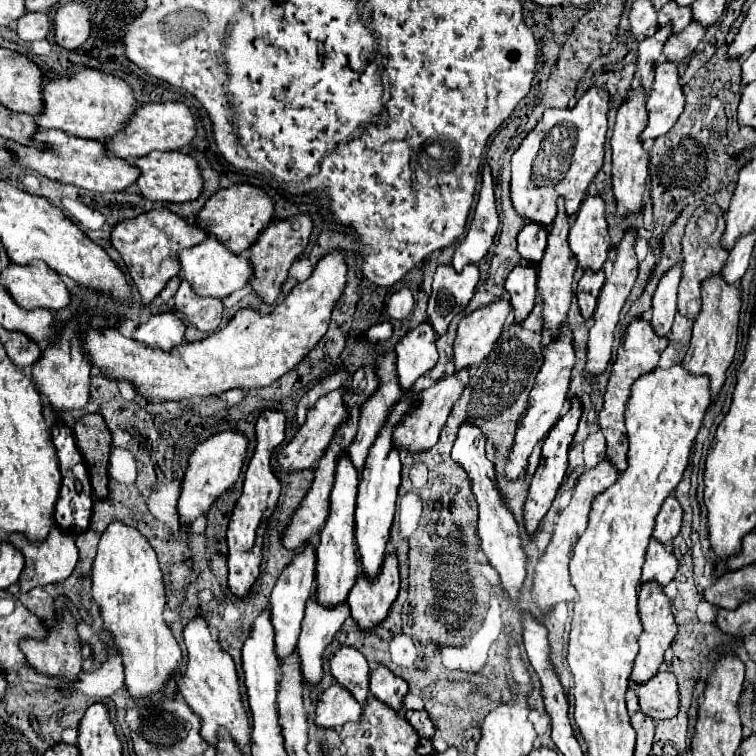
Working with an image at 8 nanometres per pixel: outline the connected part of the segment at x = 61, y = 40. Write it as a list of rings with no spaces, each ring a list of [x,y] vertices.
[[[60,5],[52,15],[54,43],[62,49],[78,49],[90,35],[90,11],[84,5]]]

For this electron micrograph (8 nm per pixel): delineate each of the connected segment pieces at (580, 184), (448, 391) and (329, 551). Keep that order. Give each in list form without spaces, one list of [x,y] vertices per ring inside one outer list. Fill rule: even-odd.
[[[592,87],[574,109],[546,109],[538,125],[526,135],[512,155],[510,199],[514,211],[532,223],[550,227],[556,217],[556,199],[564,197],[566,213],[578,213],[588,185],[602,169],[604,141],[608,131],[608,93]],[[568,161],[568,169],[566,169]]]
[[[460,371],[450,377],[440,379],[434,387],[420,391],[420,397],[418,397],[420,405],[414,409],[414,413],[408,413],[408,417],[404,417],[404,421],[394,429],[394,445],[404,447],[414,453],[428,451],[432,445],[436,445],[438,435],[450,415],[450,409],[460,399],[460,393],[464,391],[464,385],[468,385],[468,379],[470,379],[468,371]]]
[[[348,453],[338,457],[336,463],[336,479],[334,487],[330,491],[330,513],[326,519],[326,525],[320,531],[320,543],[316,549],[316,581],[318,591],[316,597],[324,605],[338,605],[348,599],[348,589],[352,587],[352,581],[356,581],[360,567],[360,555],[358,545],[354,537],[354,509],[356,509],[356,487],[358,487],[358,471],[352,465]]]

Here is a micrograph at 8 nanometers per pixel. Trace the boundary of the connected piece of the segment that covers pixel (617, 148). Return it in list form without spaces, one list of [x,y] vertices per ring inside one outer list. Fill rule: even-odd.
[[[642,89],[630,91],[624,105],[620,105],[616,115],[616,125],[612,131],[612,191],[616,197],[616,215],[630,215],[640,213],[644,207],[644,191],[648,179],[648,153],[640,143],[640,133],[648,121],[648,113],[644,109],[646,95]]]

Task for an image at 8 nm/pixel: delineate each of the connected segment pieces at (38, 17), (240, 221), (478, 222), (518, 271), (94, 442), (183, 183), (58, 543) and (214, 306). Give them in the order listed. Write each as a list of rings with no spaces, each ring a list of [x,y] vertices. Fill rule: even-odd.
[[[24,13],[18,19],[18,27],[16,33],[22,41],[38,41],[44,39],[50,31],[50,17],[46,13]]]
[[[232,185],[228,189],[216,191],[196,215],[196,225],[214,235],[226,249],[234,255],[244,255],[258,233],[272,221],[274,203],[272,199],[254,185]]]
[[[488,163],[482,171],[482,187],[478,193],[478,203],[474,211],[474,219],[466,237],[454,251],[452,267],[460,271],[468,263],[478,263],[490,249],[496,229],[498,229],[498,213],[496,213],[496,199],[494,199],[494,181]]]
[[[528,265],[514,267],[504,281],[504,291],[512,305],[514,321],[524,321],[536,299],[536,269],[528,269]]]
[[[90,413],[80,417],[74,425],[74,437],[88,465],[94,495],[104,499],[108,495],[108,453],[112,437],[102,415]]]
[[[152,151],[140,159],[136,159],[136,167],[140,169],[140,177],[136,185],[140,187],[140,195],[150,201],[168,201],[168,203],[184,203],[198,199],[202,191],[202,177],[196,161],[190,155],[182,153],[160,153]]]
[[[52,527],[52,531],[48,533],[48,537],[44,541],[40,541],[40,543],[30,541],[22,533],[10,533],[8,541],[16,549],[20,549],[24,553],[24,559],[26,559],[26,565],[24,565],[24,571],[22,571],[22,577],[20,577],[20,591],[22,593],[28,593],[32,587],[38,587],[38,585],[64,581],[66,577],[70,577],[70,573],[76,567],[78,549],[74,545],[74,535],[68,533],[68,531],[62,531],[60,527]]]
[[[182,281],[174,295],[174,309],[186,317],[198,331],[214,331],[222,319],[222,301],[212,297],[196,297],[188,283]]]

